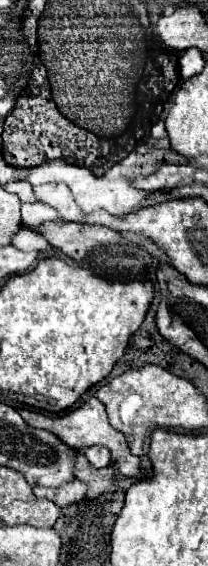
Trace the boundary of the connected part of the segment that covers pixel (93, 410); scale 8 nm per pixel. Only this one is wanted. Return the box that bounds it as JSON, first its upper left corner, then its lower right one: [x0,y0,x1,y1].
[17,397,143,477]

